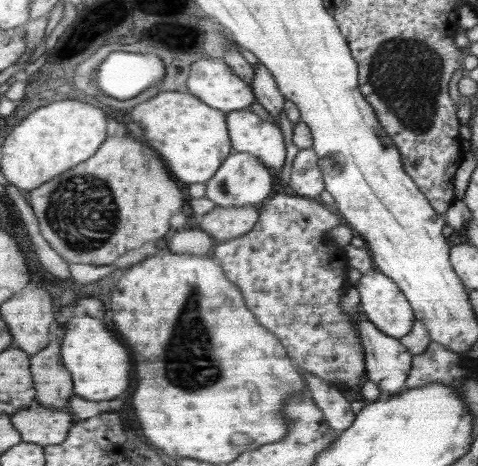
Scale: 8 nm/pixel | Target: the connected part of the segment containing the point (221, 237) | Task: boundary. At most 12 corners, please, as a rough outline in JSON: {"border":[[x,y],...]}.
{"border":[[254,205],[217,206],[200,230],[217,242],[252,230]]}

